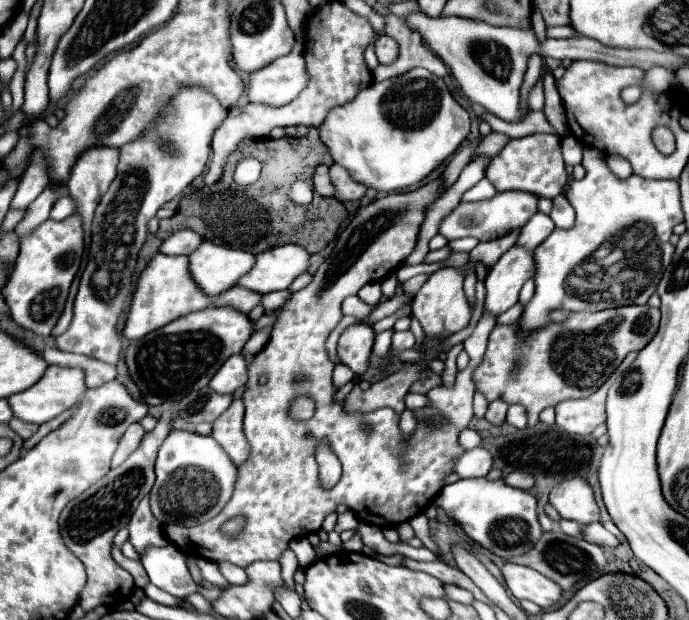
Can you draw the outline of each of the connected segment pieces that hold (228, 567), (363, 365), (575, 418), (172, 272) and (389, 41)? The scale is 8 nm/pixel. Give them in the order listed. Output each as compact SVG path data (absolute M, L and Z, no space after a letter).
M219 562L219 572L225 576L225 580L229 584L247 584L247 572L235 564L229 564L229 562Z
M351 324L339 338L337 356L343 364L347 364L355 374L363 374L369 364L371 348L373 348L373 328L367 324Z
M607 380L595 394L581 400L563 400L555 406L557 426L569 434L591 434L605 422L605 398L611 382Z
M155 254L137 278L137 286L131 298L131 310L123 328L123 336L127 340L139 340L153 330L163 328L177 316L203 310L207 306L211 306L211 298L203 296L203 292L195 288L195 282L191 280L191 274L187 272L187 258Z
M379 36L379 40L375 42L375 54L379 64L391 64L399 54L399 46L391 36Z

